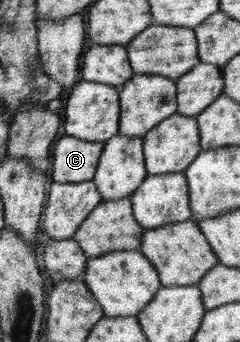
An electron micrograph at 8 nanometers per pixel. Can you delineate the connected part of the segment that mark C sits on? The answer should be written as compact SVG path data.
M65 135L55 145L51 180L61 184L94 180L106 143Z

